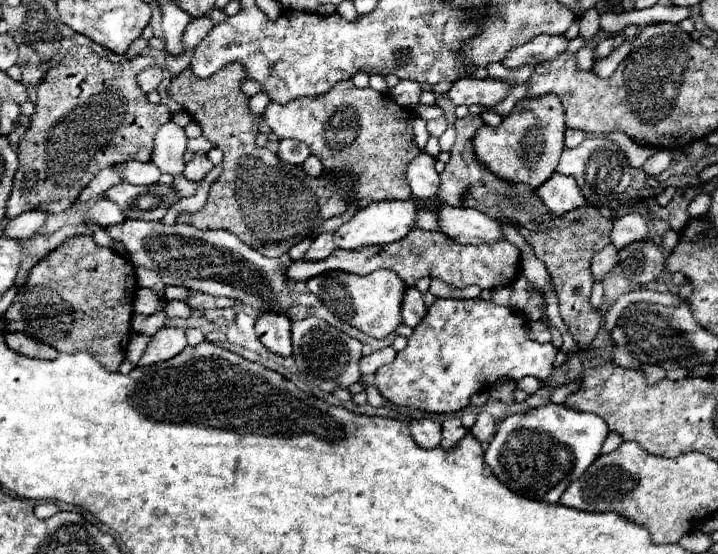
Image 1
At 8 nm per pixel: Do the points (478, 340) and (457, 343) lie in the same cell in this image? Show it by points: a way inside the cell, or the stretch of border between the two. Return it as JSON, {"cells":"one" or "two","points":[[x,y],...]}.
{"cells":"one","points":[[468,342]]}

